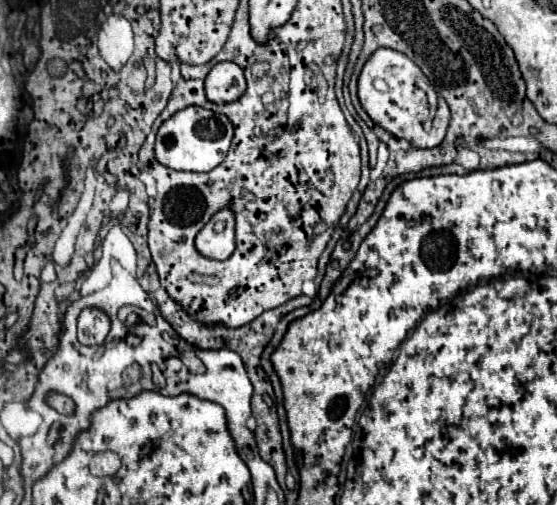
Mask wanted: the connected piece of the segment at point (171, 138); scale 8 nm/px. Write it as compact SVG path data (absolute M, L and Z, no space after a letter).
M187 106L161 124L155 140L155 156L163 166L173 170L209 172L225 160L231 138L233 124L225 114L217 114L201 106Z

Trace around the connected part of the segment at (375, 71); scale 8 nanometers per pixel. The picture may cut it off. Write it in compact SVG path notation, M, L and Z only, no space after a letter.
M379 48L371 54L371 58L367 60L367 64L359 74L357 96L369 118L375 124L379 124L383 130L387 130L395 138L411 142L415 148L435 148L445 138L445 130L449 126L449 108L445 100L439 98L439 106L435 118L431 120L431 128L425 130L425 122L429 118L429 104L425 92L415 84L417 76L421 76L419 66L403 52L395 52L391 48Z

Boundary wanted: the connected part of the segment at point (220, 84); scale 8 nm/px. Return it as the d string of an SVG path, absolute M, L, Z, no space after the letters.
M219 62L205 78L205 94L209 102L227 104L241 98L245 92L243 70L233 62Z

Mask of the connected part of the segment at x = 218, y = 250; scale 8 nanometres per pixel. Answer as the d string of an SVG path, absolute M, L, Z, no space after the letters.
M223 208L211 216L203 230L195 238L197 250L215 260L225 260L235 250L235 214L231 208Z

